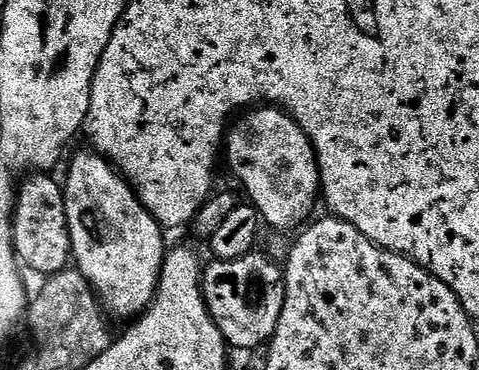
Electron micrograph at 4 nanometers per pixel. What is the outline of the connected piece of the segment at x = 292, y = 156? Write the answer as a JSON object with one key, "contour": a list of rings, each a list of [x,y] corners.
{"contour":[[[258,106],[239,115],[225,137],[224,156],[230,159],[230,168],[235,178],[244,186],[247,199],[257,209],[265,225],[267,223],[276,230],[297,229],[315,215],[314,206],[316,202],[319,203],[322,183],[318,156],[314,153],[312,142],[289,112],[278,106]]]}

